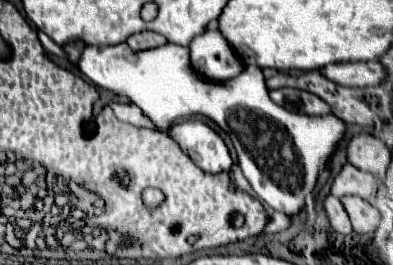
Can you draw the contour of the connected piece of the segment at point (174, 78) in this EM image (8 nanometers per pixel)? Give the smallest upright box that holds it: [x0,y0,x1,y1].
[79,42,347,216]

